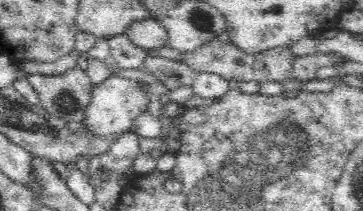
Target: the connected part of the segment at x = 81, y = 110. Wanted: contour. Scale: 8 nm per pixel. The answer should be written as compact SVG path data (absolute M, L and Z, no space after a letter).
M78 66L52 75L27 75L38 92L40 102L51 115L64 122L82 122L88 118L96 84L89 74Z

